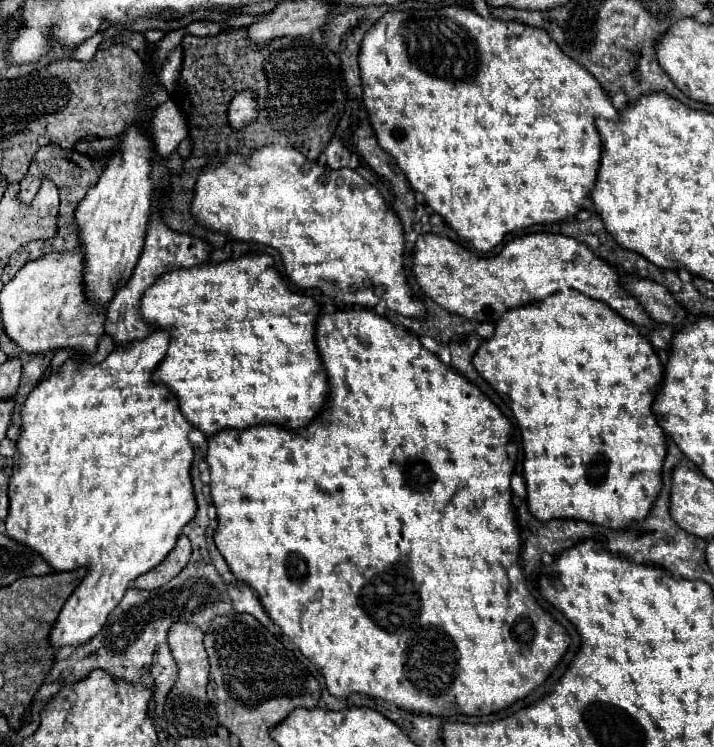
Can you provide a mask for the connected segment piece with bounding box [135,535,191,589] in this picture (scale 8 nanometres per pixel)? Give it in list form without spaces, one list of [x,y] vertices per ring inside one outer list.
[[[181,535],[177,539],[175,549],[157,567],[153,567],[151,571],[147,571],[139,579],[135,579],[135,587],[139,587],[139,589],[157,589],[157,587],[165,585],[189,563],[189,557],[191,557],[191,543],[185,535]]]

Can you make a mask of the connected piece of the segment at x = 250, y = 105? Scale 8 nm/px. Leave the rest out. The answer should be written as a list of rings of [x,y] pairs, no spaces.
[[[243,91],[239,93],[231,105],[229,105],[229,123],[233,129],[241,129],[243,125],[251,123],[255,119],[255,99],[251,91]]]

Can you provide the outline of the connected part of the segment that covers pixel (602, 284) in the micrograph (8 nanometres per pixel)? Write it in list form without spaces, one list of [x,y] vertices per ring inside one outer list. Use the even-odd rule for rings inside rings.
[[[427,233],[421,235],[415,243],[411,271],[429,299],[433,299],[449,313],[457,313],[479,323],[495,323],[507,309],[515,305],[541,301],[561,287],[569,287],[591,299],[607,303],[621,317],[637,325],[655,325],[639,307],[639,303],[627,291],[623,291],[615,267],[595,257],[587,245],[565,235],[529,233],[503,245],[499,255],[481,257],[447,237]]]

